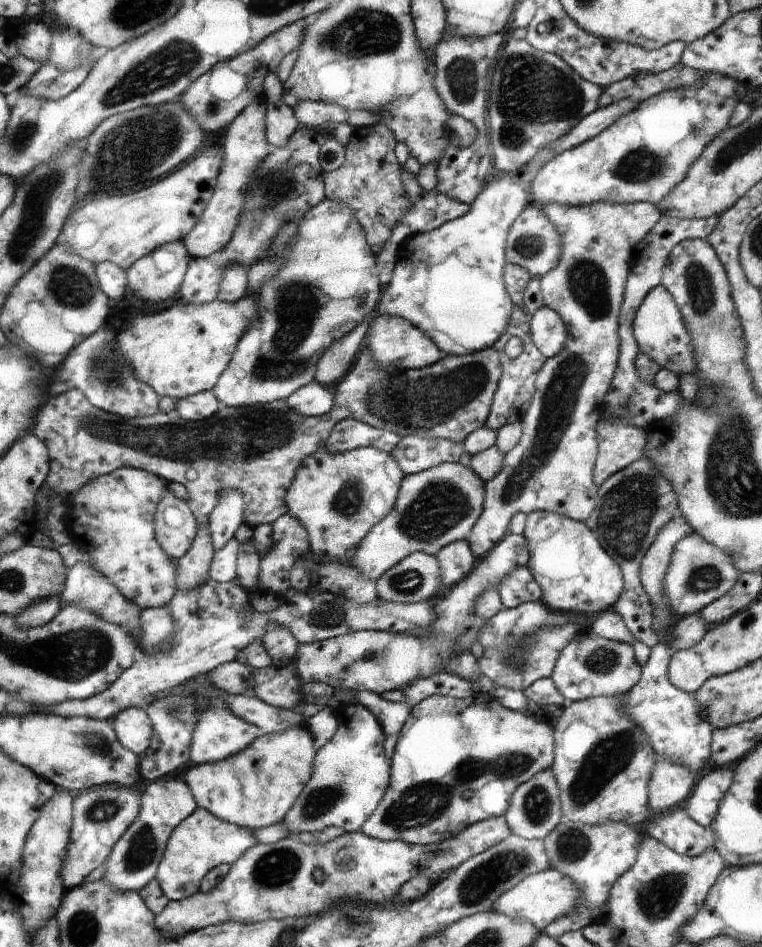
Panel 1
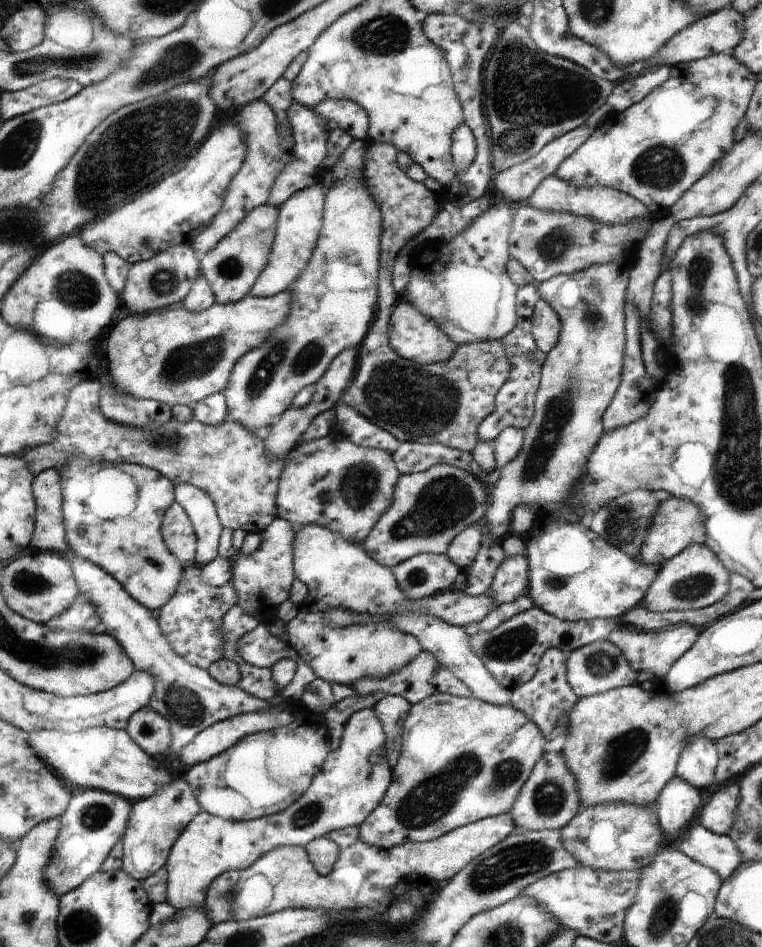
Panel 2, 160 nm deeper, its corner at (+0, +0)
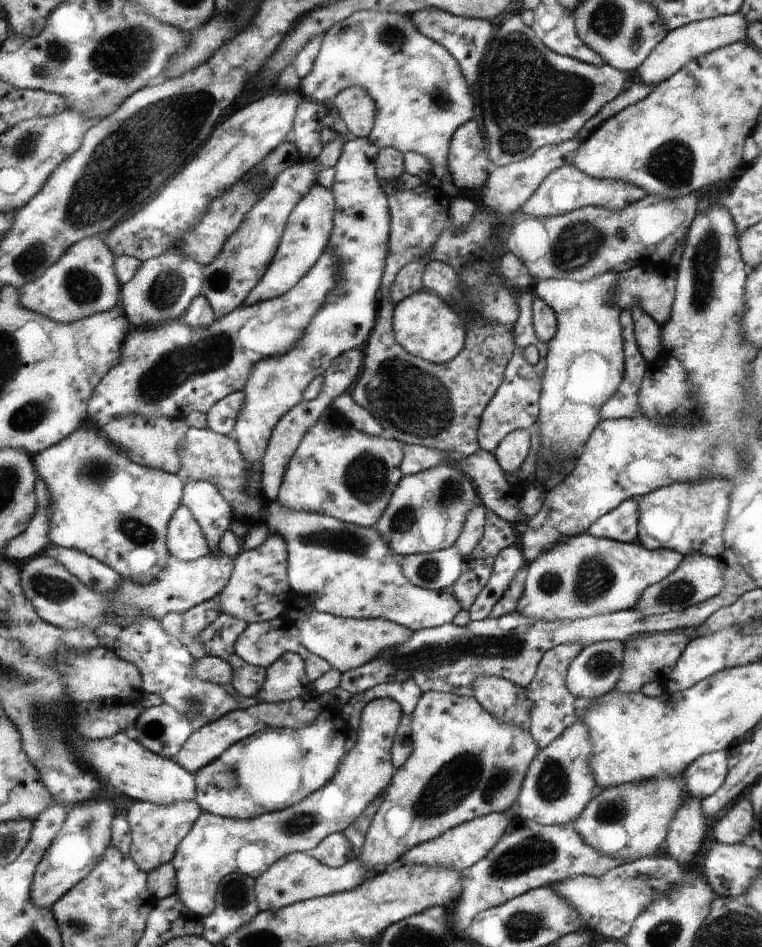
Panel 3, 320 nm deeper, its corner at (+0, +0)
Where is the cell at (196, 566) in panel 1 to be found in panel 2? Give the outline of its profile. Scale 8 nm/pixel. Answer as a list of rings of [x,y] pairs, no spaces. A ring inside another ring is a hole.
[[[176,484],[175,498],[192,519],[197,535],[197,556],[194,565],[206,565],[219,556],[220,538],[224,530],[215,502],[194,485]]]

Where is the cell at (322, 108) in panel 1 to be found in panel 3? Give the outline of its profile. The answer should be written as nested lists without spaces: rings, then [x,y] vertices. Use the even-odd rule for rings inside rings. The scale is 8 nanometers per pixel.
[[[351,86],[341,90],[328,104],[329,108],[338,108],[342,120],[353,132],[352,137],[368,137],[375,125],[375,100],[366,89]]]

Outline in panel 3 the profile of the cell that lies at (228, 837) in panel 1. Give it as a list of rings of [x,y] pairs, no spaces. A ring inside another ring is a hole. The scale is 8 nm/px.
[[[393,698],[370,701],[361,712],[357,740],[343,756],[334,778],[304,801],[286,810],[261,814],[245,821],[201,813],[194,834],[182,842],[178,858],[174,858],[179,899],[200,918],[215,909],[216,894],[230,873],[242,873],[257,879],[282,857],[290,853],[308,852],[320,845],[329,834],[346,830],[370,802],[384,792],[397,769],[393,765],[392,746],[404,712]]]

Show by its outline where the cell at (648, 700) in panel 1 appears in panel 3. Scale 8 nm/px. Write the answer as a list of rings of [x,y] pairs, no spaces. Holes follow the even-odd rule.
[[[723,751],[704,754],[682,776],[688,794],[703,802],[725,785],[729,777],[728,756]]]

